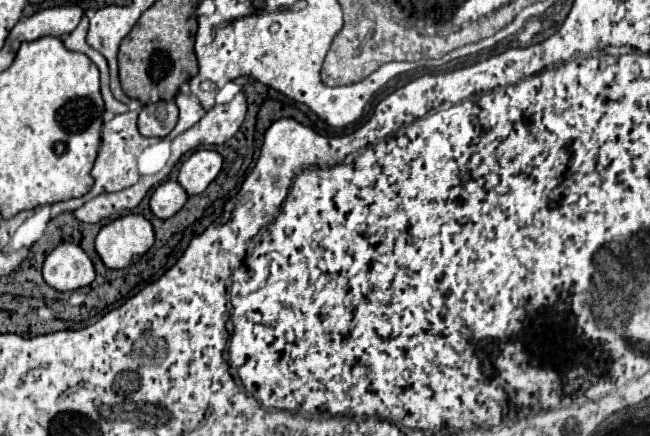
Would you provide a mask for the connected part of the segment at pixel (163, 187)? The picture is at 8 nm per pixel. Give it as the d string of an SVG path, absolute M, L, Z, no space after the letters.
M167 180L155 188L151 194L151 210L157 218L171 218L187 202L187 192L177 180Z

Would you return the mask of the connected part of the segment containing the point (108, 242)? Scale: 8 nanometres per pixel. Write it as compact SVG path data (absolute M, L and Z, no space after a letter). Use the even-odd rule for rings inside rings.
M141 214L121 216L97 234L95 248L107 268L127 268L135 256L143 256L155 242L151 222Z

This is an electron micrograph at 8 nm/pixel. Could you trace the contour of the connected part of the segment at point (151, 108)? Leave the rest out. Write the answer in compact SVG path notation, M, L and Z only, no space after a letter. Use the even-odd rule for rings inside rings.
M159 100L155 104L143 106L139 114L139 132L149 138L163 138L175 128L179 112L173 100Z

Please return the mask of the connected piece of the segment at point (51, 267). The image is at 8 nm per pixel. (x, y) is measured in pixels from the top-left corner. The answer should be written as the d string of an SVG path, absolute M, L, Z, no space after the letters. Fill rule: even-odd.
M77 244L57 246L45 260L43 278L55 290L77 290L89 286L95 280L95 270L91 258Z

